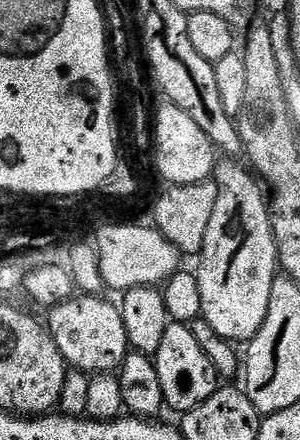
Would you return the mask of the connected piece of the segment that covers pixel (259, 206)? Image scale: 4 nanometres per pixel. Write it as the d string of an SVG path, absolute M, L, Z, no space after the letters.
M236 161L215 164L214 214L210 216L206 241L198 256L200 268L195 268L194 274L198 289L202 289L202 318L214 328L218 337L233 345L244 345L255 337L266 321L270 289L278 277L278 256L265 188L247 166L239 167L238 164Z

